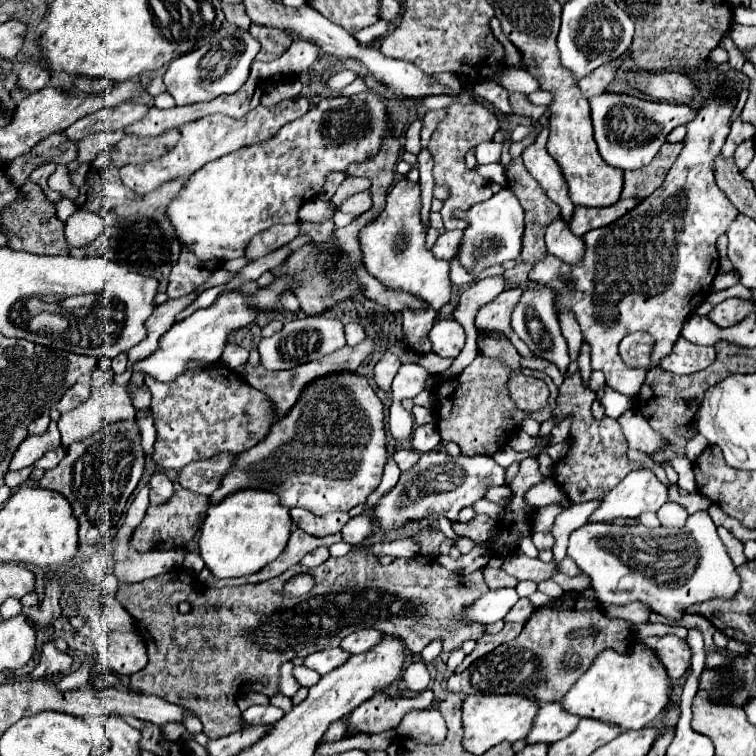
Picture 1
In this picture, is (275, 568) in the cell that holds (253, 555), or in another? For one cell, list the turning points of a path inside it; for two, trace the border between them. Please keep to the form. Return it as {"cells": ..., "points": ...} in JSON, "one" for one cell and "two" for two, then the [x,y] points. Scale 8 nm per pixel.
{"cells":"two","points":[[221,578],[243,577],[260,571],[262,567],[265,567],[268,563],[274,561],[278,555],[282,554],[292,532]]}

